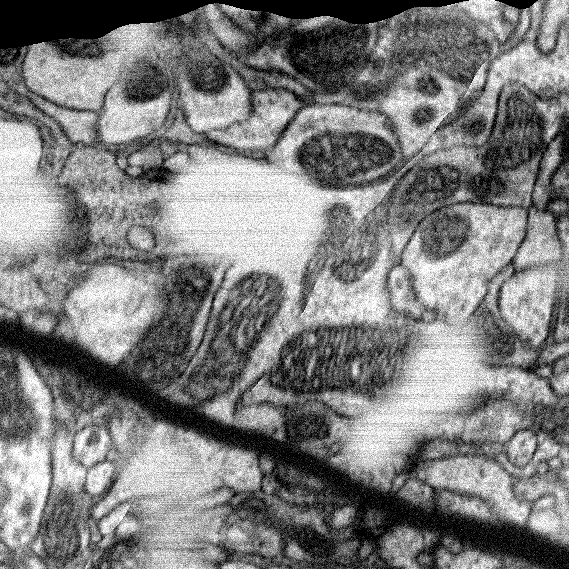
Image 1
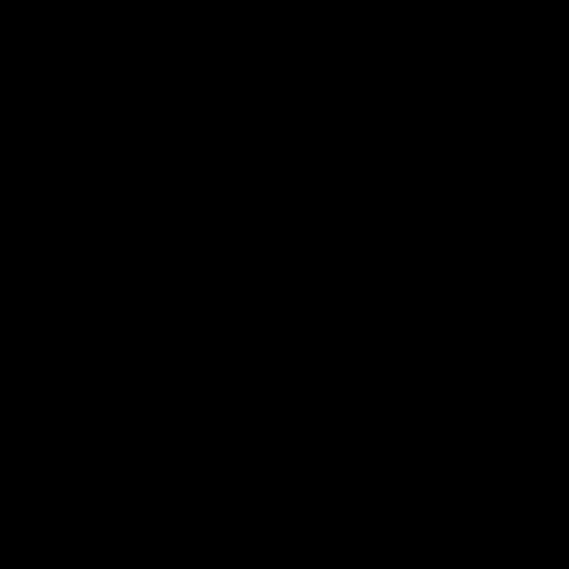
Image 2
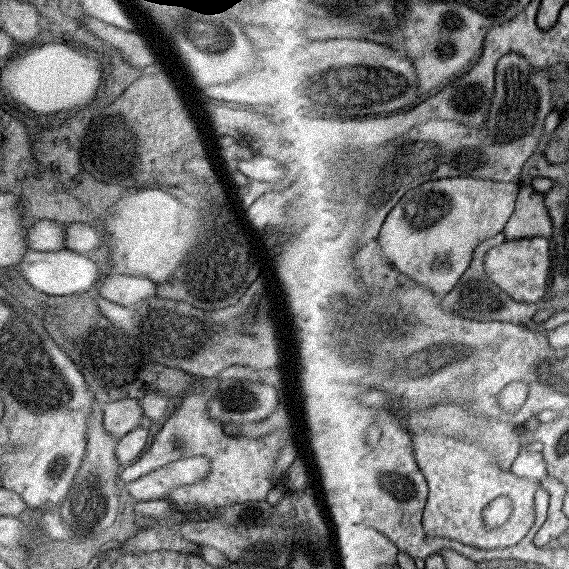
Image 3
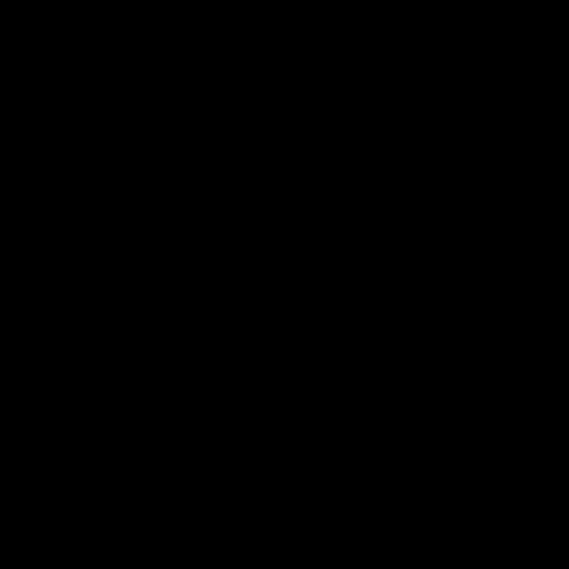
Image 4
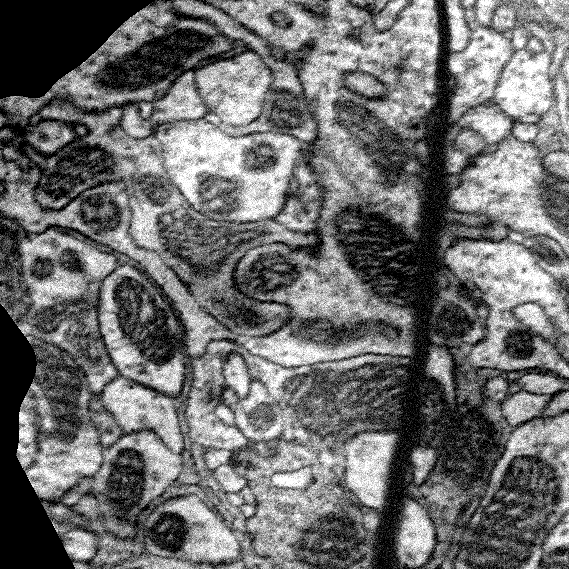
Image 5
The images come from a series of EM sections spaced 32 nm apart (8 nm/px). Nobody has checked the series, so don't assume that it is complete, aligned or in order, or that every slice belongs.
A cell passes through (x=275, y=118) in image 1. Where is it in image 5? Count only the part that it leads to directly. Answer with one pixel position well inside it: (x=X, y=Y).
(x=134, y=405)

